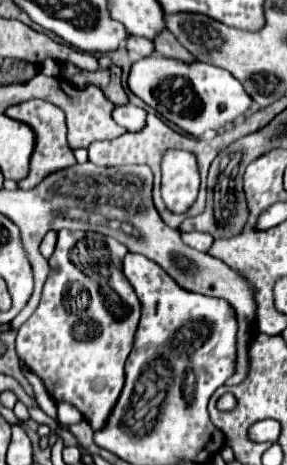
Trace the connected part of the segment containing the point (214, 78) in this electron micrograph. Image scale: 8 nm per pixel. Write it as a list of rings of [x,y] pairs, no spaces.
[[[149,55],[131,65],[127,85],[161,117],[175,123],[179,129],[193,137],[201,137],[209,129],[217,131],[225,123],[239,119],[239,115],[243,115],[253,103],[251,97],[247,97],[243,85],[235,81],[235,77],[215,65],[201,61],[183,63],[177,59]]]

